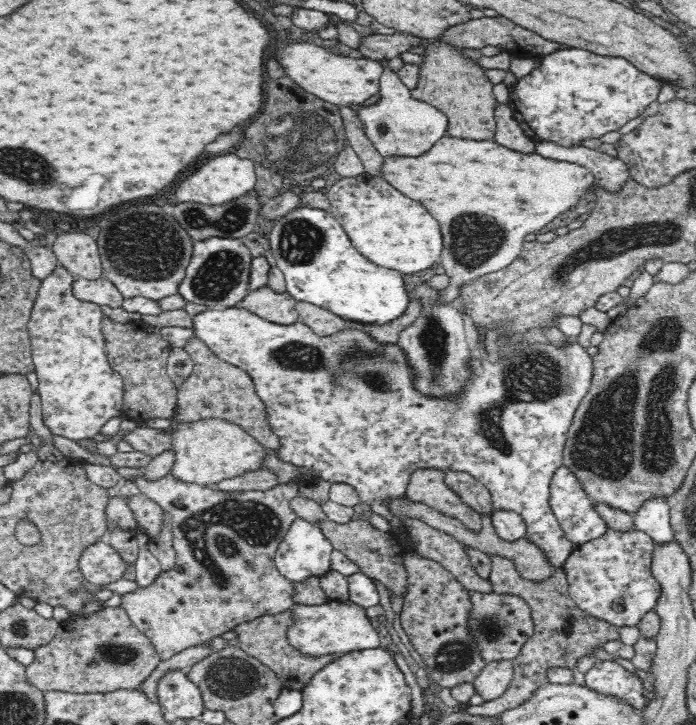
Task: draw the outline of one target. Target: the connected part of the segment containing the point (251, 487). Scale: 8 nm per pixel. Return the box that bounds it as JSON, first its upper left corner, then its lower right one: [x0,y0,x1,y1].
[208,470,278,492]

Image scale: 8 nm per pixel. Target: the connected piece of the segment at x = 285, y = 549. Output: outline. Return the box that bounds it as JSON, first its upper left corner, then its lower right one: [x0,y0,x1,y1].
[274,516,333,583]

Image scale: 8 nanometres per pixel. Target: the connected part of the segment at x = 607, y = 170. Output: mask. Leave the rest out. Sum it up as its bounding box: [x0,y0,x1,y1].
[535,140,631,191]

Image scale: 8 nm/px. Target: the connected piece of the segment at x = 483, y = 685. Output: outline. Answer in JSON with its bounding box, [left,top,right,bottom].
[473,661,514,701]

